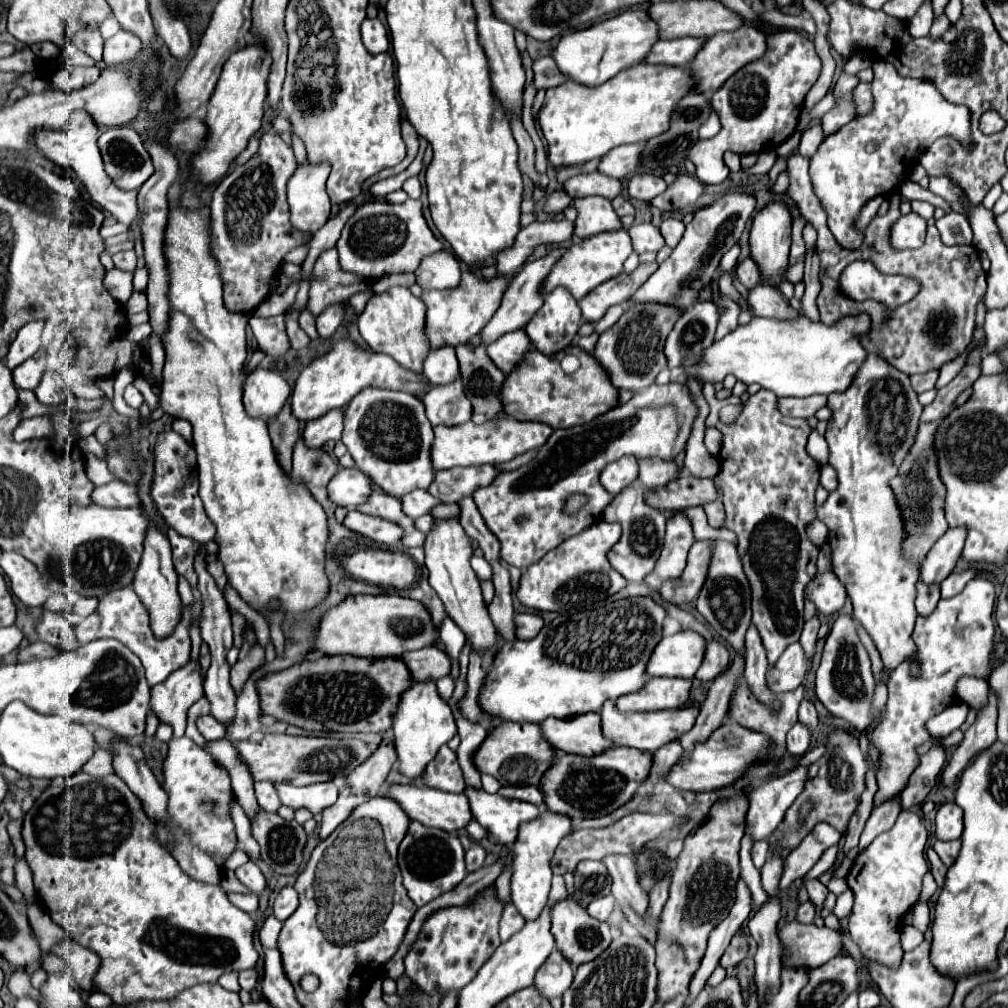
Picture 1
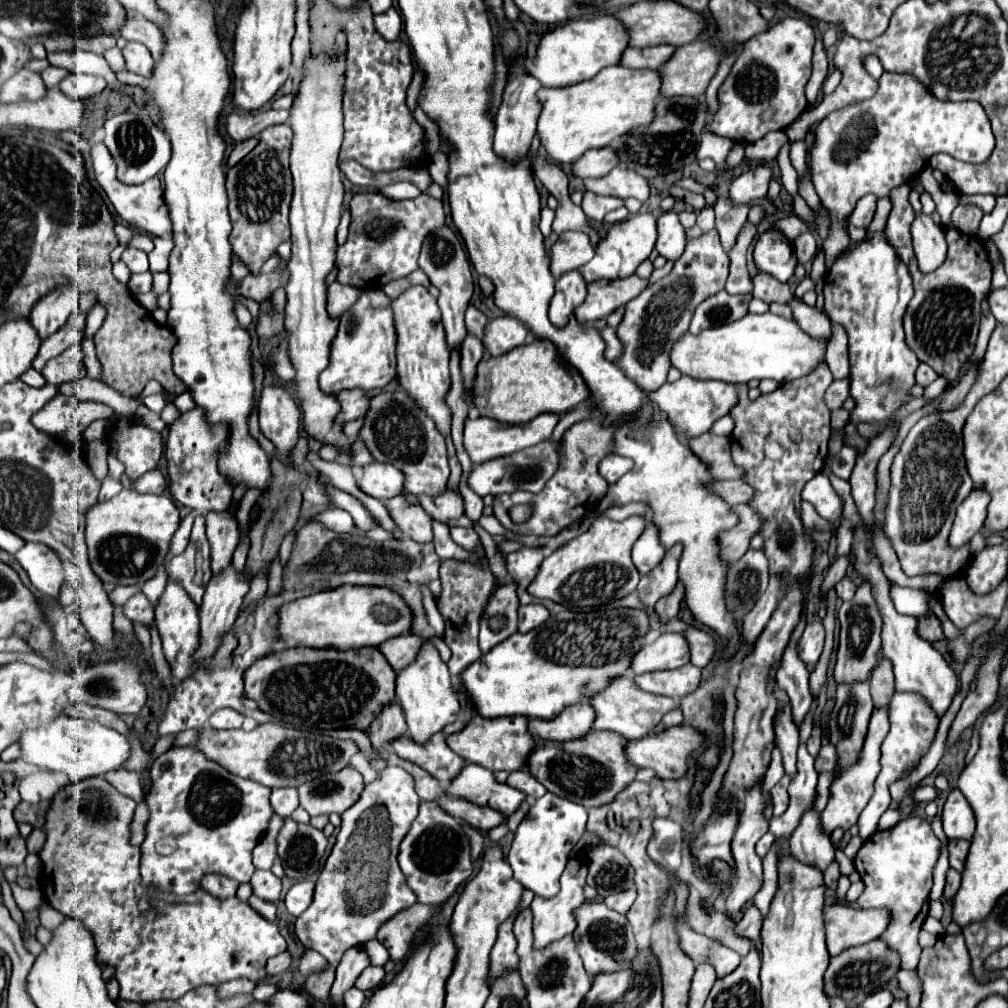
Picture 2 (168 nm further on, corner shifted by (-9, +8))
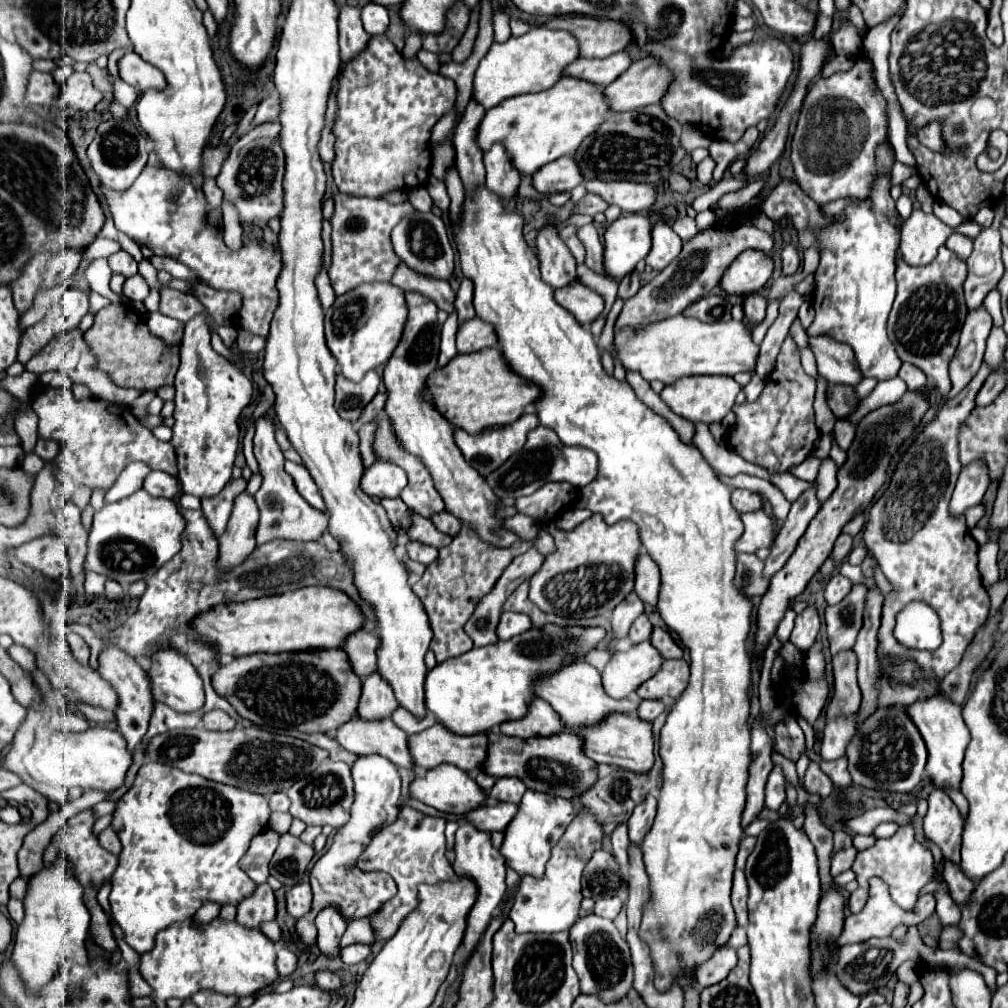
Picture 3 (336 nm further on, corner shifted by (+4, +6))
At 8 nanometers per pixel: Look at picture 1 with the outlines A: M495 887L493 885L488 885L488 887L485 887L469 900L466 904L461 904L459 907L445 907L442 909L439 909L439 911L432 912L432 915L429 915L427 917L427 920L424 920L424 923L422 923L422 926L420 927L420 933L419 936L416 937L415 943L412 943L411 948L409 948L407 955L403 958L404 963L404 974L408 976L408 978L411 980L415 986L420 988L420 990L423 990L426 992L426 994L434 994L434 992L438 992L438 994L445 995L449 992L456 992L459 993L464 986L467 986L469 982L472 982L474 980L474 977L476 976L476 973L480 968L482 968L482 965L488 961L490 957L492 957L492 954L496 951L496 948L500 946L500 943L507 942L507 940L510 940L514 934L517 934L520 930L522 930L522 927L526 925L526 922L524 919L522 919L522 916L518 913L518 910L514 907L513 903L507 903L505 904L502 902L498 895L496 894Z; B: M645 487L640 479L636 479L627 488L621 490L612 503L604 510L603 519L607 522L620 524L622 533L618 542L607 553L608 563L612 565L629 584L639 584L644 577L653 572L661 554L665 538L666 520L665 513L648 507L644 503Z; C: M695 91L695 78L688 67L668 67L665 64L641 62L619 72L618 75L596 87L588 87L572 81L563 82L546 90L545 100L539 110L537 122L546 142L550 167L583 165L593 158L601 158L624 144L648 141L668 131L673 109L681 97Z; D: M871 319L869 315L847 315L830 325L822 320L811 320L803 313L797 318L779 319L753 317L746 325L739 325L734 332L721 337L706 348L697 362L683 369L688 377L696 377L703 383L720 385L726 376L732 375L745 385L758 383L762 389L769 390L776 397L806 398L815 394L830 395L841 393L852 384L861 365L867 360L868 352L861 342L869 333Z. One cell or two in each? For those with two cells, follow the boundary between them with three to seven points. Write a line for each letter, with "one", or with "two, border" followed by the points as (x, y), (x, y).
A: two, border (506, 904), (502, 909), (498, 922), (498, 937), (501, 942)
B: one
C: one
D: one

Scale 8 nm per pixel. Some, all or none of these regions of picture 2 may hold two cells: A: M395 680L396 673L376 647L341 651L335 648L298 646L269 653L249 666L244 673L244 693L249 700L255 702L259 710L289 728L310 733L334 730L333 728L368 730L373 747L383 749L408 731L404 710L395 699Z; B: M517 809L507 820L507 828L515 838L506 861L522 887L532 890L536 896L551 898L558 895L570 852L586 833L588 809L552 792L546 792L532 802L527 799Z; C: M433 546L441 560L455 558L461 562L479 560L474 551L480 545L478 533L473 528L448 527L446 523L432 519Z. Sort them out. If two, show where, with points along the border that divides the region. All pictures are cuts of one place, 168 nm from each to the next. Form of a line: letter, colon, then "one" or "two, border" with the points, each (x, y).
A: two, border (394, 697), (373, 718), (368, 729)
B: two, border (531, 802), (522, 818), (515, 833)
C: two, border (450, 527), (450, 537), (460, 546), (473, 551)

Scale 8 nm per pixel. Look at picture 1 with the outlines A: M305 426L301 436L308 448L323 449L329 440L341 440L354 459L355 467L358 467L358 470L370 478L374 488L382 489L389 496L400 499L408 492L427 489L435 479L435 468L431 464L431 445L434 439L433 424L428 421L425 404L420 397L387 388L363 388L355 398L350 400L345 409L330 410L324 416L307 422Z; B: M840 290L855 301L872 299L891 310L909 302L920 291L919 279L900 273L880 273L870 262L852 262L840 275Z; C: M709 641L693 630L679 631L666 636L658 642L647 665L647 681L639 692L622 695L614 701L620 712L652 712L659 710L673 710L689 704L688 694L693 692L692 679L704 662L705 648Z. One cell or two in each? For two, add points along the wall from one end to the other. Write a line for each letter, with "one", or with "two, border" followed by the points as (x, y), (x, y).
A: two, border (344, 409), (342, 424), (341, 439)
B: one
C: two, border (648, 678), (650, 676), (677, 676), (691, 679)

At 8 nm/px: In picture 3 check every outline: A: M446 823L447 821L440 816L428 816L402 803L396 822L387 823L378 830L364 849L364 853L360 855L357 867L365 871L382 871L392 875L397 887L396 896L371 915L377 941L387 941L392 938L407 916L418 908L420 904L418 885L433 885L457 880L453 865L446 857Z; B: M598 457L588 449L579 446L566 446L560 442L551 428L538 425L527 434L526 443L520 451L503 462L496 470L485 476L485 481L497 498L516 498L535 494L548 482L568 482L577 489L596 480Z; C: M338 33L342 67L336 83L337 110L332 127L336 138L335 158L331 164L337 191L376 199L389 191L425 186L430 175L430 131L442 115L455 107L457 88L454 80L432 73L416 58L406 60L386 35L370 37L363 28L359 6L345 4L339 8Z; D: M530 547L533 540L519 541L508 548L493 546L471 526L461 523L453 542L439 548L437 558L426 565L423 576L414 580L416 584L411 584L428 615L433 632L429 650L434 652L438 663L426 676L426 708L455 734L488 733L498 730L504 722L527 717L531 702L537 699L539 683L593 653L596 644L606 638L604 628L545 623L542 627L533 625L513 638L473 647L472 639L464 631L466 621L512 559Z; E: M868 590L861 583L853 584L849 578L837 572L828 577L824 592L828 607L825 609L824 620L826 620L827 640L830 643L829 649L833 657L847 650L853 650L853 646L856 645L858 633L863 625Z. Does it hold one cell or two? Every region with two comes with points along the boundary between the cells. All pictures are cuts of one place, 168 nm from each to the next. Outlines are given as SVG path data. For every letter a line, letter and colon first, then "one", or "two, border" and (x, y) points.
A: one
B: one
C: two, border (371, 37), (361, 50), (342, 64)
D: two, border (472, 646), (460, 655), (448, 658), (438, 664)
E: two, border (853, 584), (842, 599), (828, 605)

